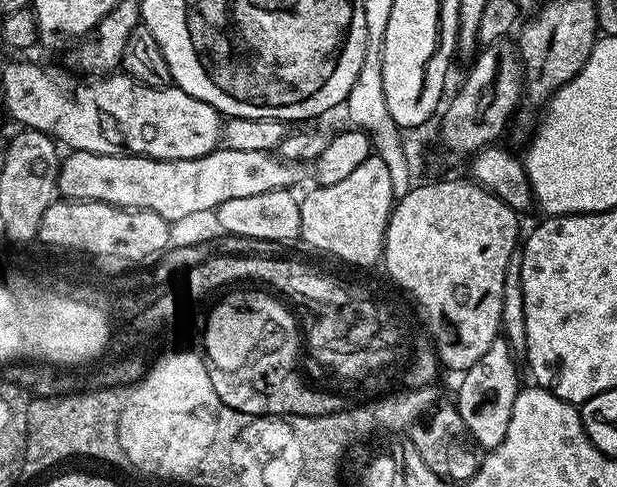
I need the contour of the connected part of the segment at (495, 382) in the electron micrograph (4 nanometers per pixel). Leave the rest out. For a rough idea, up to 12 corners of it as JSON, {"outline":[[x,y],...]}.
{"outline":[[506,342],[462,371],[457,407],[484,451],[509,432],[521,389]]}

